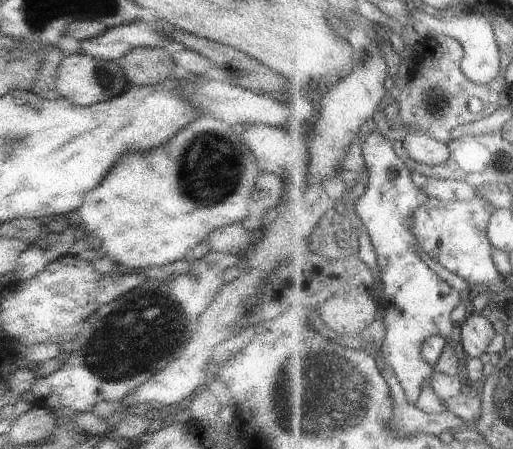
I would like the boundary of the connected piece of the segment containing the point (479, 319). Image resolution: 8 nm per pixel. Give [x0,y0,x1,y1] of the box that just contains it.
[462,312,497,359]

